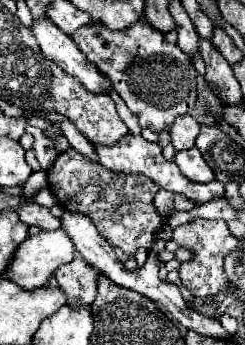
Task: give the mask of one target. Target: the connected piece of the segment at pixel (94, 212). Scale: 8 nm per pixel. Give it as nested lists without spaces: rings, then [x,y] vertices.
[[[74,147],[60,153],[46,173],[48,187],[56,195],[60,207],[88,215],[100,235],[124,253],[134,255],[138,249],[148,251],[156,239],[156,233],[166,225],[164,215],[156,213],[152,203],[160,187],[156,187],[156,183],[152,183],[146,175],[122,175],[118,171],[108,171],[100,163],[76,153]]]

